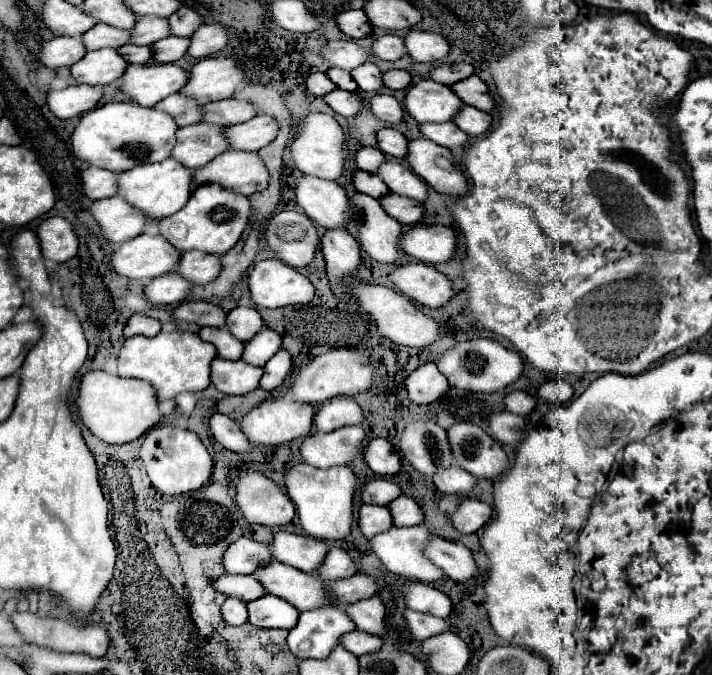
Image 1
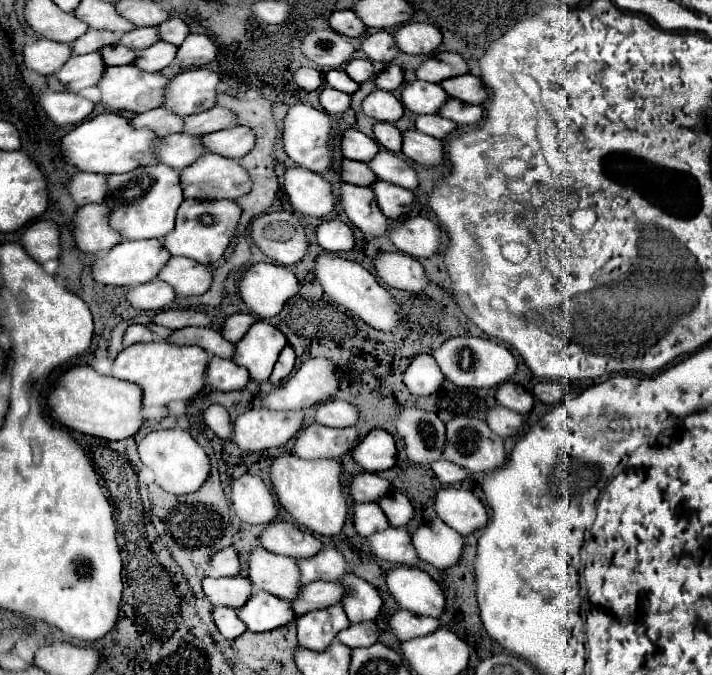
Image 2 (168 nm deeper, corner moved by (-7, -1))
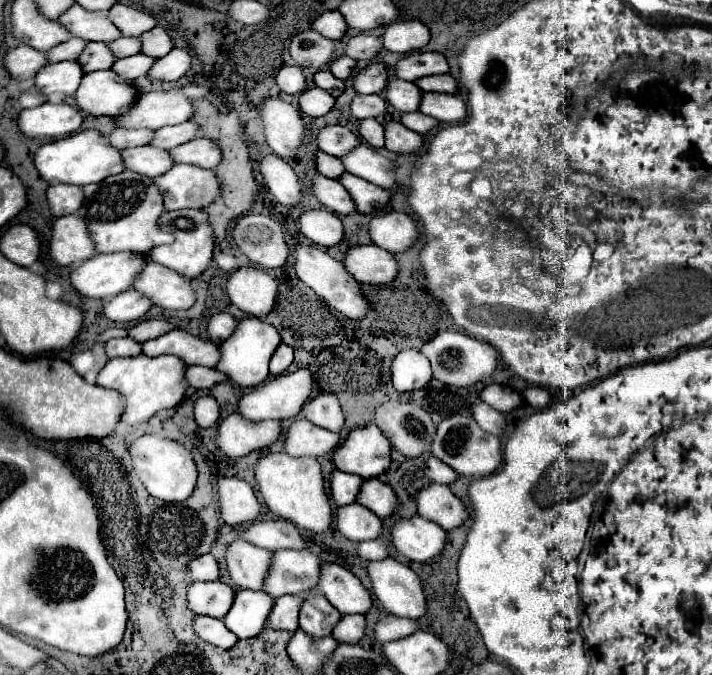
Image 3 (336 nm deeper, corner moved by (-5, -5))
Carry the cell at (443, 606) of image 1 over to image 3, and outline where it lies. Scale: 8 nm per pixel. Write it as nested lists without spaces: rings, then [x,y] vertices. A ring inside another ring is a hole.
[[[394,558],[370,562],[368,570],[374,594],[386,612],[414,620],[426,614],[426,594],[414,570]]]

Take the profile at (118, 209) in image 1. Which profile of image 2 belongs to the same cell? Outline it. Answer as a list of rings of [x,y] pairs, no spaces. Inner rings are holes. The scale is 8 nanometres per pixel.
[[[86,204],[78,208],[72,220],[72,236],[76,248],[86,254],[106,252],[122,242],[122,236],[116,236],[112,228],[108,228],[108,208],[104,208],[104,204]]]

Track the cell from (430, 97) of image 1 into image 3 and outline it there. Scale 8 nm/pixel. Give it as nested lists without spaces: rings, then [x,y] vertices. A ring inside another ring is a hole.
[[[390,80],[386,86],[386,98],[398,112],[418,112],[422,90],[418,90],[414,82]]]

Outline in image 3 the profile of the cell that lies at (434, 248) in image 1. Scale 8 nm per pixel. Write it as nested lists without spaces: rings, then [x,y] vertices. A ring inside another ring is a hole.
[[[382,210],[372,216],[370,238],[376,246],[392,254],[400,254],[400,252],[410,250],[418,242],[420,230],[408,214]]]

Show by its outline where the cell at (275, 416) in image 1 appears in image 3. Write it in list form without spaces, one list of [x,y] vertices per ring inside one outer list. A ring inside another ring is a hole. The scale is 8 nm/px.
[[[234,412],[218,426],[218,448],[230,458],[240,458],[254,450],[268,448],[280,434],[282,424],[276,420],[252,422],[240,416],[240,412]]]

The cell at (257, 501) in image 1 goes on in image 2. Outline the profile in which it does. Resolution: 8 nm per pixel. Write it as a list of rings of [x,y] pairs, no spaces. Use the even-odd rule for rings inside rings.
[[[244,474],[232,482],[232,508],[242,522],[268,524],[278,514],[278,504],[260,476]]]

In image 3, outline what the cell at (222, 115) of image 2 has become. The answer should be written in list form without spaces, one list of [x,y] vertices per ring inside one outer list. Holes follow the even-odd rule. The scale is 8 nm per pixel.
[[[188,120],[188,122],[182,122],[182,124],[174,124],[174,126],[166,126],[166,128],[156,130],[152,146],[166,148],[166,150],[168,148],[176,148],[176,146],[180,146],[184,142],[194,140],[198,134],[200,134],[198,122]]]

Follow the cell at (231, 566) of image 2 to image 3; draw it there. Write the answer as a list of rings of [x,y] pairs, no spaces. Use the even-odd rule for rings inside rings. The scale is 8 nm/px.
[[[212,554],[198,556],[190,562],[190,578],[192,580],[218,580],[220,576],[220,566]]]

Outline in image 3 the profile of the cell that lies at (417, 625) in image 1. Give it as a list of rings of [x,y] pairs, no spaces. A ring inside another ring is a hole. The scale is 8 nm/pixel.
[[[388,614],[384,616],[382,620],[378,620],[376,628],[374,628],[374,634],[376,634],[376,640],[378,642],[390,642],[390,640],[398,640],[402,636],[410,636],[414,634],[414,630],[418,630],[418,622],[416,620],[410,620],[410,618],[398,618],[394,614]]]

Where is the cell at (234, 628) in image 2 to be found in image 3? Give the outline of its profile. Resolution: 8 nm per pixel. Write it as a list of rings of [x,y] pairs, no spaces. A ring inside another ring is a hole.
[[[196,616],[196,620],[194,620],[194,630],[196,630],[196,634],[198,634],[202,640],[206,640],[206,642],[218,646],[218,648],[224,648],[224,650],[232,648],[232,646],[236,644],[236,640],[238,640],[238,638],[222,624],[222,620],[210,618],[210,616]]]

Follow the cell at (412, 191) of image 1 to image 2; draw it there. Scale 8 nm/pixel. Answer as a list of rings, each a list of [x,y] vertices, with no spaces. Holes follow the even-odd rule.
[[[380,148],[378,154],[368,162],[370,170],[386,182],[392,182],[396,186],[404,186],[408,190],[414,190],[418,186],[416,172],[406,164],[406,160],[390,150]]]

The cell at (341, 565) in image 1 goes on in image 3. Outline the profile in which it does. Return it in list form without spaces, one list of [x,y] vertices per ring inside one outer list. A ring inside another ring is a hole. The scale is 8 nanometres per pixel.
[[[278,550],[274,552],[264,592],[274,598],[284,594],[300,594],[314,590],[320,580],[322,560],[310,550]]]

